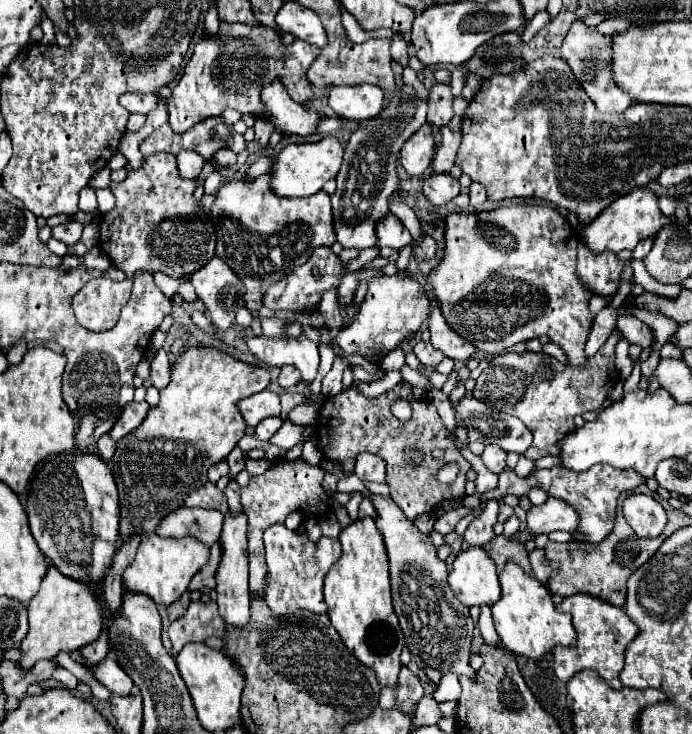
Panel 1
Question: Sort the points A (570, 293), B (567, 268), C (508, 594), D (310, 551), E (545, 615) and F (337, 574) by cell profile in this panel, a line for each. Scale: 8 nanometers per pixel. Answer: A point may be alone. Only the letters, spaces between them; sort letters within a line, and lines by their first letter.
A B
C E
D
F

